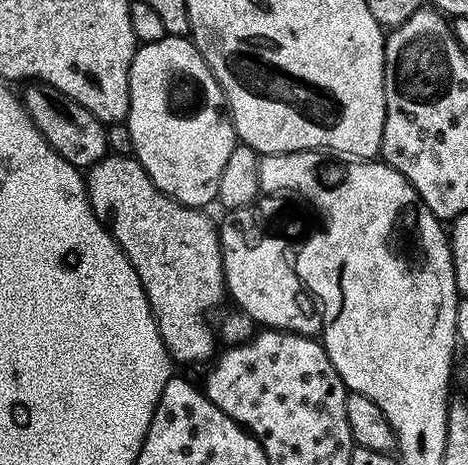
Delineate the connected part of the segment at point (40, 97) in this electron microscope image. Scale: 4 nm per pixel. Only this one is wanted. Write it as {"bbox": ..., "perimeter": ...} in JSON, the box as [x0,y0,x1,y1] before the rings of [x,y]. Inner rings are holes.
{"bbox":[21,82,108,170],"perimeter":[[[31,82],[24,88],[27,89],[21,92],[23,109],[29,114],[29,118],[33,118],[33,126],[41,130],[45,142],[49,142],[49,146],[53,146],[53,150],[57,150],[57,154],[61,154],[65,162],[86,170],[94,166],[102,156],[108,155],[107,129],[102,120],[85,110],[85,106],[48,84]]]}

